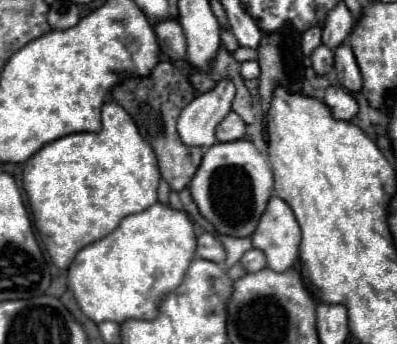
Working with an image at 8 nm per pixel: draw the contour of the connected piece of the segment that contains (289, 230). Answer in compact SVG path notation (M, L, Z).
M272 197L264 215L252 233L252 245L266 255L266 263L274 271L286 271L298 257L300 227L292 209L280 199Z

